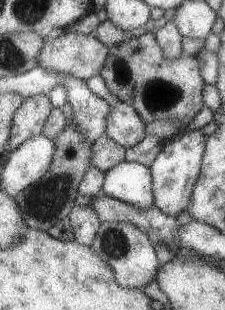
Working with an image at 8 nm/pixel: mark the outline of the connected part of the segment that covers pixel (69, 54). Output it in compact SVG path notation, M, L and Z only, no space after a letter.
M67 29L54 39L43 40L41 49L37 53L37 63L49 71L75 76L78 80L90 83L90 78L99 74L107 52L106 45L100 43L93 34L83 35Z

